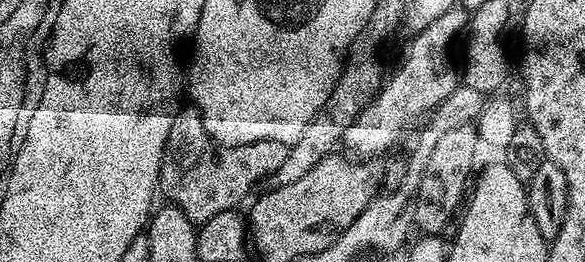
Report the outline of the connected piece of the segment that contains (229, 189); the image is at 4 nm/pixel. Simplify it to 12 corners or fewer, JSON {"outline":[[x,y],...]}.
{"outline":[[193,105],[173,117],[158,190],[196,225],[234,211],[288,144],[215,143]]}

